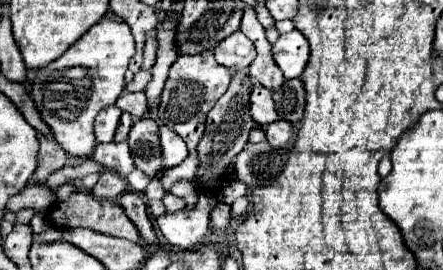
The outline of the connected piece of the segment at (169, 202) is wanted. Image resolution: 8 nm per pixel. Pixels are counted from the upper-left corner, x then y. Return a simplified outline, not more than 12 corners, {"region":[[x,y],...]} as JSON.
{"region":[[166,193],[162,199],[168,213],[176,213],[186,205],[180,197]]}

